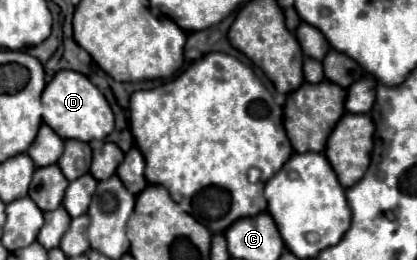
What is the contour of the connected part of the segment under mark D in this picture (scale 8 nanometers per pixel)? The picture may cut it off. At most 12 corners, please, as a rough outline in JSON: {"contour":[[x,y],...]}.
{"contour":[[58,71],[42,91],[42,121],[90,143],[114,113],[88,77]]}

